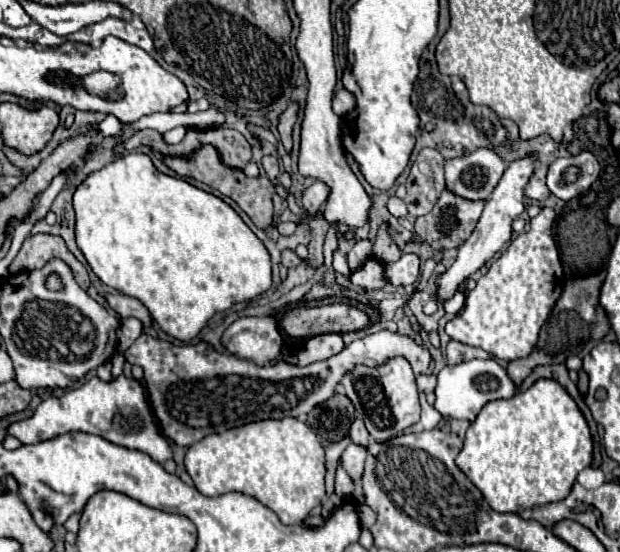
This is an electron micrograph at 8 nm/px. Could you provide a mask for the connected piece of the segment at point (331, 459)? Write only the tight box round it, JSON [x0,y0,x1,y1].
[326,437,350,495]

